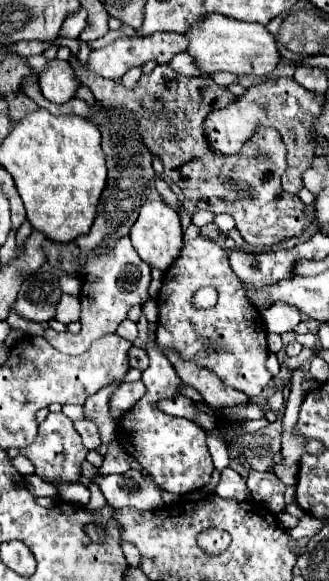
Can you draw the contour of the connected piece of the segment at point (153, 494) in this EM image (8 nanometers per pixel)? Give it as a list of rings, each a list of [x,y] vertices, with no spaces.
[[[138,470],[126,474],[108,474],[98,478],[98,486],[112,508],[132,506],[140,512],[158,510],[164,506],[162,488],[156,486],[152,476],[144,476]]]

